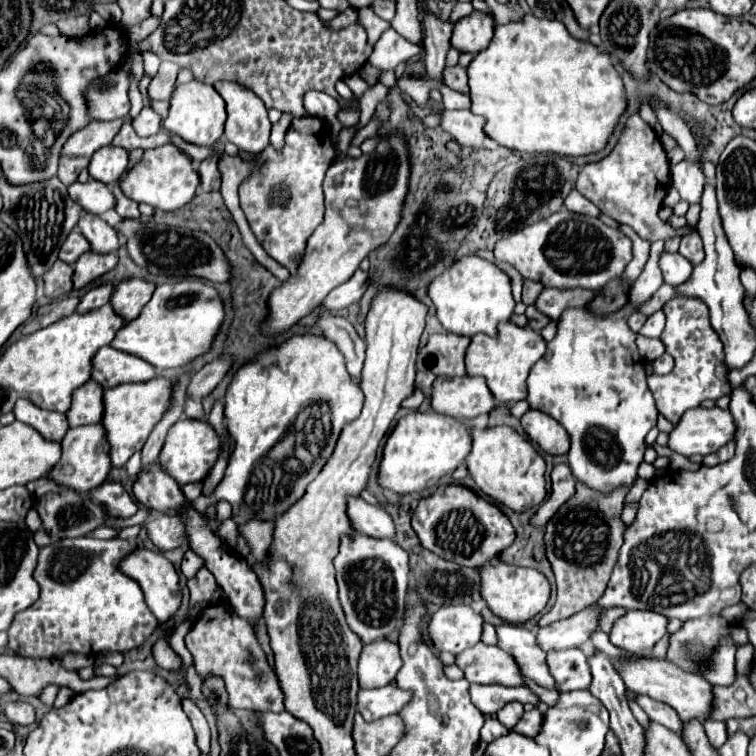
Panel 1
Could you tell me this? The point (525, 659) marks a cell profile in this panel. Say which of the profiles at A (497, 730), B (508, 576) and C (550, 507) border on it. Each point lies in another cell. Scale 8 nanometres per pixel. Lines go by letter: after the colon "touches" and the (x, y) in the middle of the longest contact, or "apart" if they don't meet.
A: apart
B: touches (514, 624)
C: apart

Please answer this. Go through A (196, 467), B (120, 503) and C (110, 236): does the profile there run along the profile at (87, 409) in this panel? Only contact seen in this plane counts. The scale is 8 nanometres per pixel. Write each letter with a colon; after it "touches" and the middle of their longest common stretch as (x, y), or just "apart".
A: apart
B: apart
C: apart

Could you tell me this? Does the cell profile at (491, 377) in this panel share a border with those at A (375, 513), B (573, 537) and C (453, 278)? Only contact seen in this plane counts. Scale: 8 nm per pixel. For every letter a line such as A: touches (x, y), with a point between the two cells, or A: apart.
A: apart
B: apart
C: touches (490, 335)

